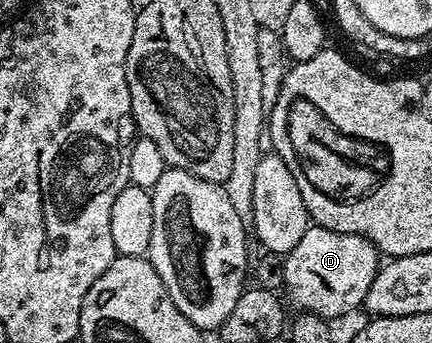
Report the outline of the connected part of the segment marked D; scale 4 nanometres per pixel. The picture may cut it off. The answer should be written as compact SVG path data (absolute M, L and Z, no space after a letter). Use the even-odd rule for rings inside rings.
M308 225L305 236L297 240L297 244L286 254L283 260L285 268L285 280L283 290L288 303L296 306L295 310L307 311L319 314L328 320L335 320L350 310L355 310L364 305L366 293L373 284L375 275L381 267L381 255L375 245L360 234L346 234L345 232L333 232L324 226Z

